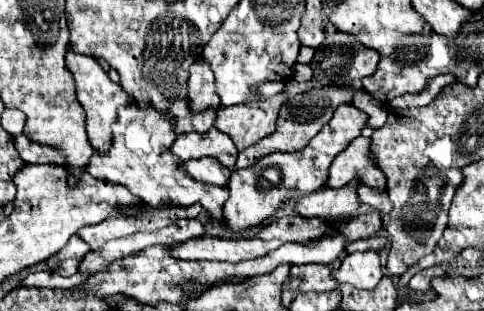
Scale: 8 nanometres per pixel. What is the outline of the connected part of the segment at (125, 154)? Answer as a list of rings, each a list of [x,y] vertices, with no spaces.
[[[130,101],[128,107],[118,111],[118,119],[112,125],[112,147],[106,155],[94,151],[88,165],[84,167],[96,179],[106,179],[112,183],[120,183],[128,187],[132,195],[136,195],[142,203],[150,207],[164,207],[166,201],[172,205],[188,207],[192,203],[202,203],[202,207],[216,219],[222,219],[222,205],[228,199],[226,187],[208,185],[192,179],[182,169],[182,161],[170,153],[172,143],[176,141],[176,133],[172,127],[172,113],[160,113],[156,109],[140,109],[136,101]]]

